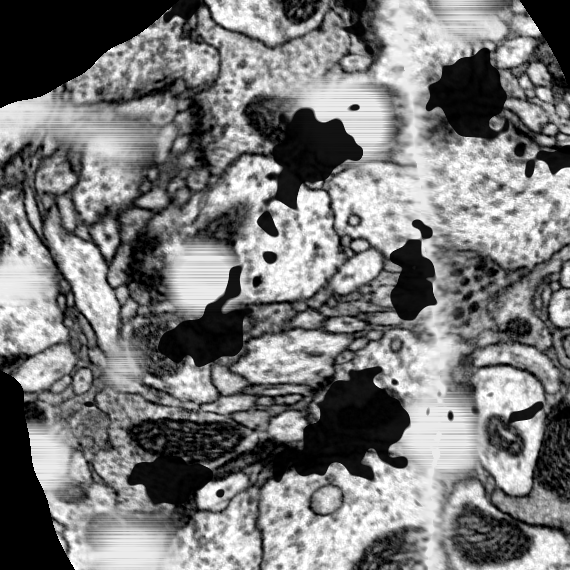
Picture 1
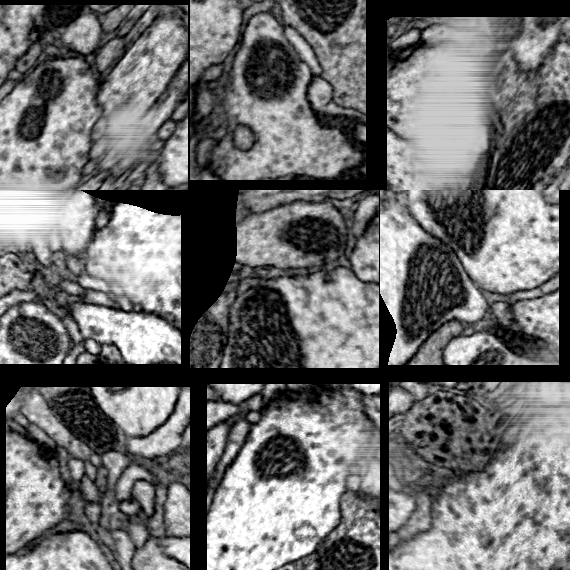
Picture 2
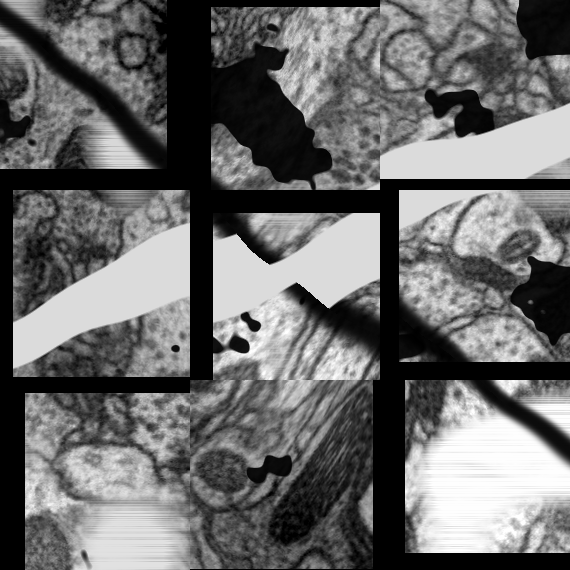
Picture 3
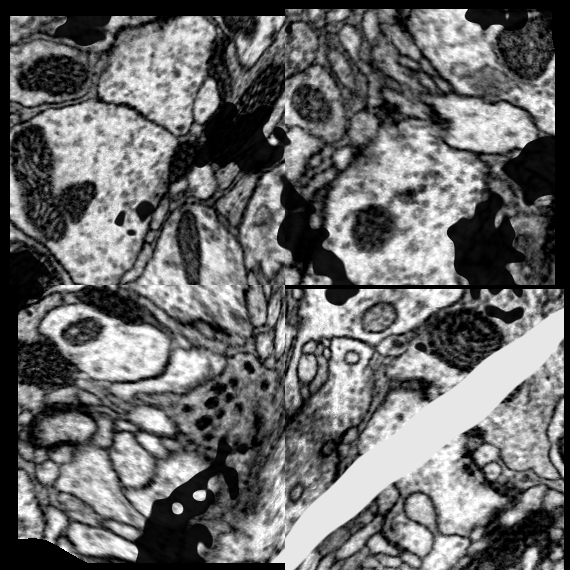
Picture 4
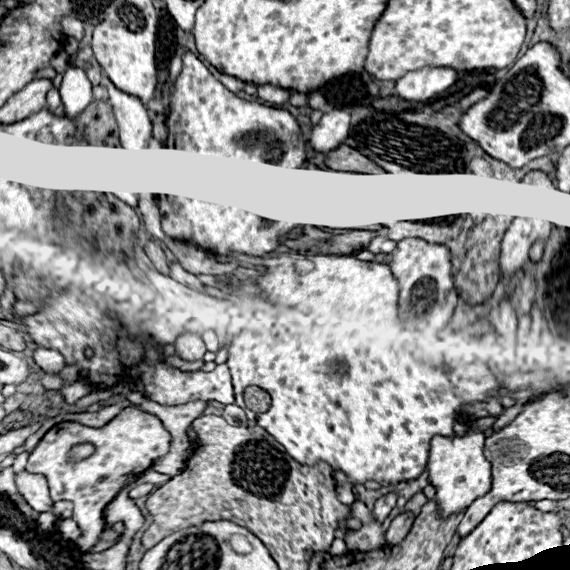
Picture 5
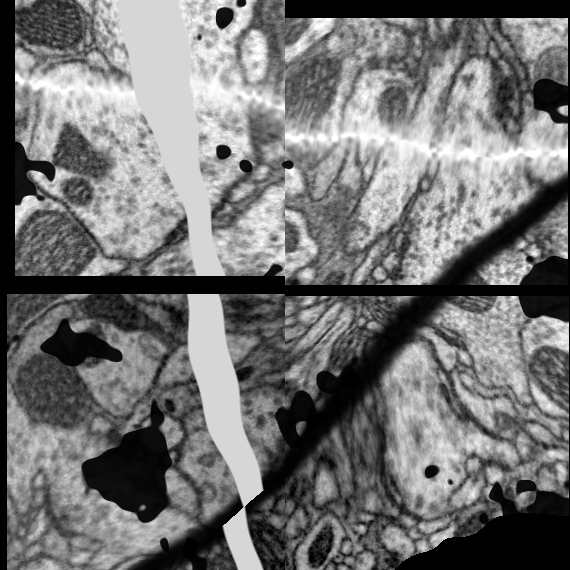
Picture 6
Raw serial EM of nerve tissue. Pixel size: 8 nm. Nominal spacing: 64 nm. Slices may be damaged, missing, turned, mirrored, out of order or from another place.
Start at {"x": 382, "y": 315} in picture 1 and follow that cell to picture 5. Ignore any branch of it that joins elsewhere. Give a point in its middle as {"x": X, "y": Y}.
{"x": 155, "y": 252}

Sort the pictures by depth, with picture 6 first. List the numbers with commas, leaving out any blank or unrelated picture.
6, 5, 4, 3, 2, 1

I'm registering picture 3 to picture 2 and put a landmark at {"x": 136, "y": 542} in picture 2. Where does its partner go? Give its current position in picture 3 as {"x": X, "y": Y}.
{"x": 466, "y": 23}

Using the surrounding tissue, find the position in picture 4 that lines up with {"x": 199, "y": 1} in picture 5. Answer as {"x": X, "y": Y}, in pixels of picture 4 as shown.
{"x": 67, "y": 275}

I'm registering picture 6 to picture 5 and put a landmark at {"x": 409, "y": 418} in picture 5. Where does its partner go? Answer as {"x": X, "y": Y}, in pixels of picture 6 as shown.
{"x": 492, "y": 183}

